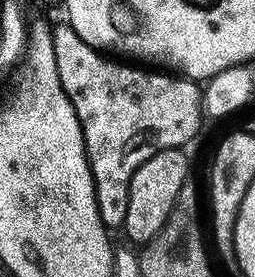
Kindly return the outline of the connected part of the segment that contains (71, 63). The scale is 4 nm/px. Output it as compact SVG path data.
M61 21L60 24L57 22L52 28L52 36L54 61L58 61L58 77L62 77L62 89L66 89L66 97L70 97L82 125L88 164L94 177L98 213L105 227L123 228L126 209L130 209L130 181L134 173L147 159L154 157L154 153L171 147L187 148L187 143L199 133L200 119L205 118L201 84L176 73L145 69L128 61L117 61L86 45L86 41L82 41L82 37L74 33L71 23L67 21Z

